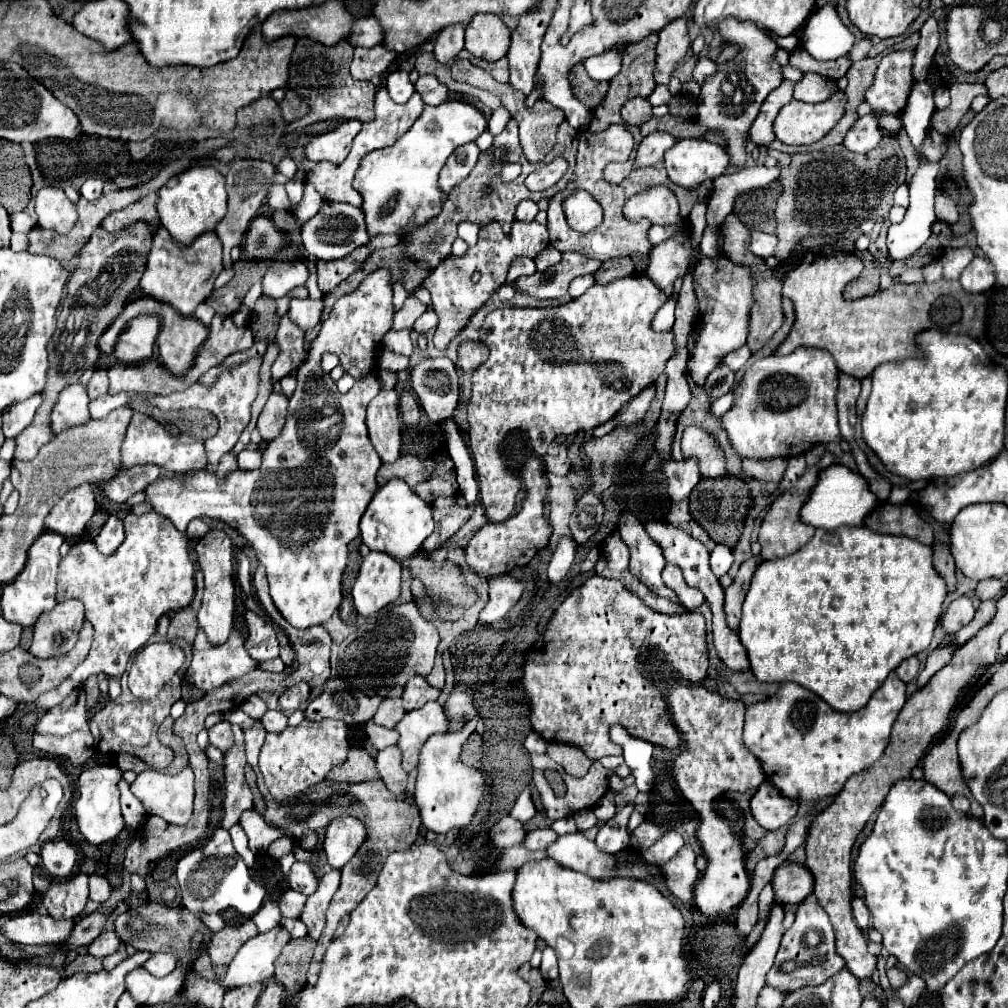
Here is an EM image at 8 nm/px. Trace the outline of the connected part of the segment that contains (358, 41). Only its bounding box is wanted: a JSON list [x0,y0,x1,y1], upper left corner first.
[347,17,381,47]

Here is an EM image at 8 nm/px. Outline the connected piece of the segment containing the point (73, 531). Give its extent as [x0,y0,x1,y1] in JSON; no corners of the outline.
[45,483,97,537]

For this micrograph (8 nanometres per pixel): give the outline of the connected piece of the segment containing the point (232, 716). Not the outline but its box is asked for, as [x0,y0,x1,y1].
[225,707,255,729]

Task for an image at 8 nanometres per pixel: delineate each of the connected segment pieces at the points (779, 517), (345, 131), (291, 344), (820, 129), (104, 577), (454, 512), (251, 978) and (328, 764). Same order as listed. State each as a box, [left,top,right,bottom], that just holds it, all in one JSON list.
[[759,445,823,559],[305,121,361,163],[271,315,307,381],[775,93,847,145],[33,513,195,713],[423,495,473,551],[219,925,289,989],[259,721,349,803]]

